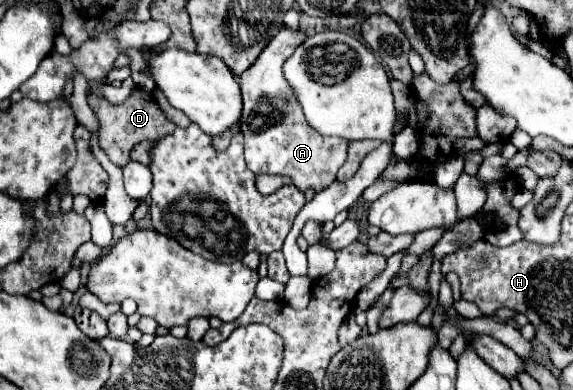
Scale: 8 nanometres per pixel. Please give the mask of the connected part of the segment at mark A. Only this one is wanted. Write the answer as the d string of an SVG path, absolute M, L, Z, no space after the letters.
M282 27L278 35L268 43L268 47L260 53L256 63L248 71L244 71L244 75L240 77L240 89L244 97L240 131L244 133L246 141L244 153L250 171L254 171L256 175L288 175L300 191L306 191L308 187L312 187L314 191L322 191L332 181L336 181L336 173L346 161L348 141L316 133L306 123L302 107L298 105L294 91L282 75L282 63L302 41L304 35L300 31Z

